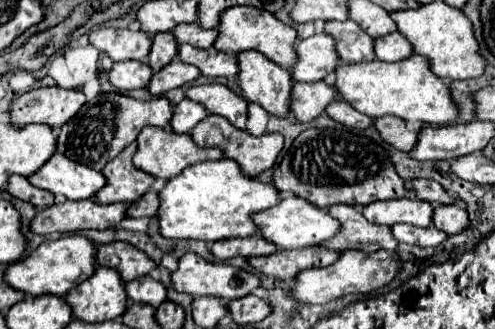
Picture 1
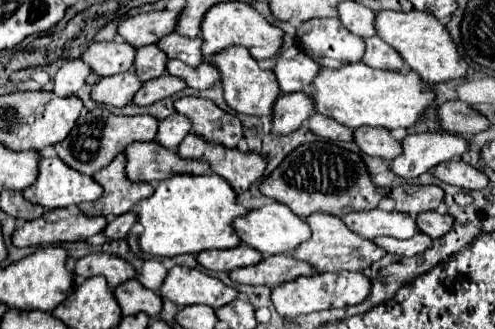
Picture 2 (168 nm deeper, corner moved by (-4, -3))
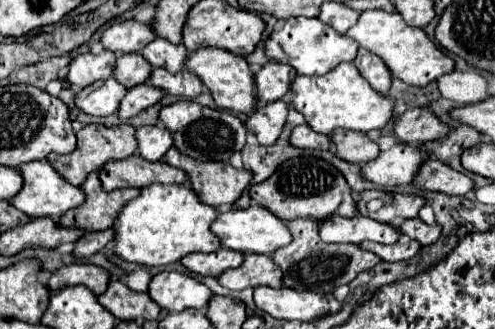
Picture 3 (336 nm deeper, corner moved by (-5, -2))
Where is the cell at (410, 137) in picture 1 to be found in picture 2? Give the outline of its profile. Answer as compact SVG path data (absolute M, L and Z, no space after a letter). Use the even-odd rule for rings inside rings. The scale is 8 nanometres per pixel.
M370 126L356 128L354 142L364 154L374 156L374 158L392 160L396 158L396 154L400 154L400 142L394 140L388 130L372 130Z

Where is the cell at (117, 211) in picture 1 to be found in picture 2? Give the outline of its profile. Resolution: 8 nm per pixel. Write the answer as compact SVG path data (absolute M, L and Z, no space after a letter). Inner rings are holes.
M46 210L32 222L18 222L12 234L16 248L86 240L106 228L106 218L84 218L72 210Z

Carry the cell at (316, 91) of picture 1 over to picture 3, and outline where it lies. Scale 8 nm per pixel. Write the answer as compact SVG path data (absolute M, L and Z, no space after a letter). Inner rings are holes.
M279 99L261 105L253 115L249 115L247 125L257 133L261 145L273 145L279 139L283 125L287 123L287 115L289 115L289 105Z

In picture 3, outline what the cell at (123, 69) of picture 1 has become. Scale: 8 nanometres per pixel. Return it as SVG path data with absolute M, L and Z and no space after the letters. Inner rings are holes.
M111 77L107 81L95 81L93 85L85 87L77 95L75 105L89 115L99 115L99 117L113 115L117 113L119 103L125 97L125 93L127 89L115 77Z

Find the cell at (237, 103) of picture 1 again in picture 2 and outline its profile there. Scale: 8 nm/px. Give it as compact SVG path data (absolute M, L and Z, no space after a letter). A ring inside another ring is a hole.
M180 98L174 102L174 110L190 120L192 134L204 138L210 144L236 148L244 136L240 120L234 114L220 110L206 98Z

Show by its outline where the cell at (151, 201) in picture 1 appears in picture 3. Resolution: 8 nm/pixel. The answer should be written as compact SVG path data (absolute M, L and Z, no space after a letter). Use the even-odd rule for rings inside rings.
M113 227L107 229L107 231L93 231L93 233L85 233L85 235L77 241L73 253L75 253L75 257L79 257L79 259L89 257L89 255L101 251L101 249L105 247L105 243L111 241L111 239L113 239Z

